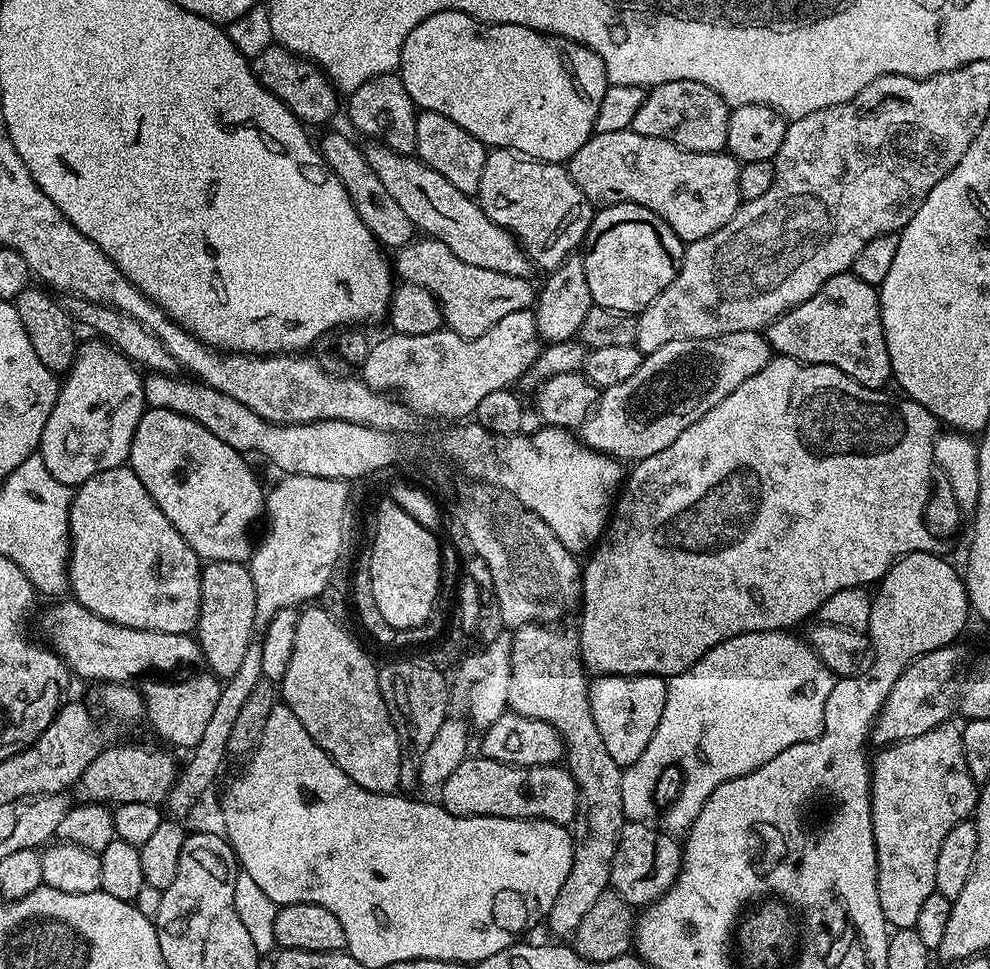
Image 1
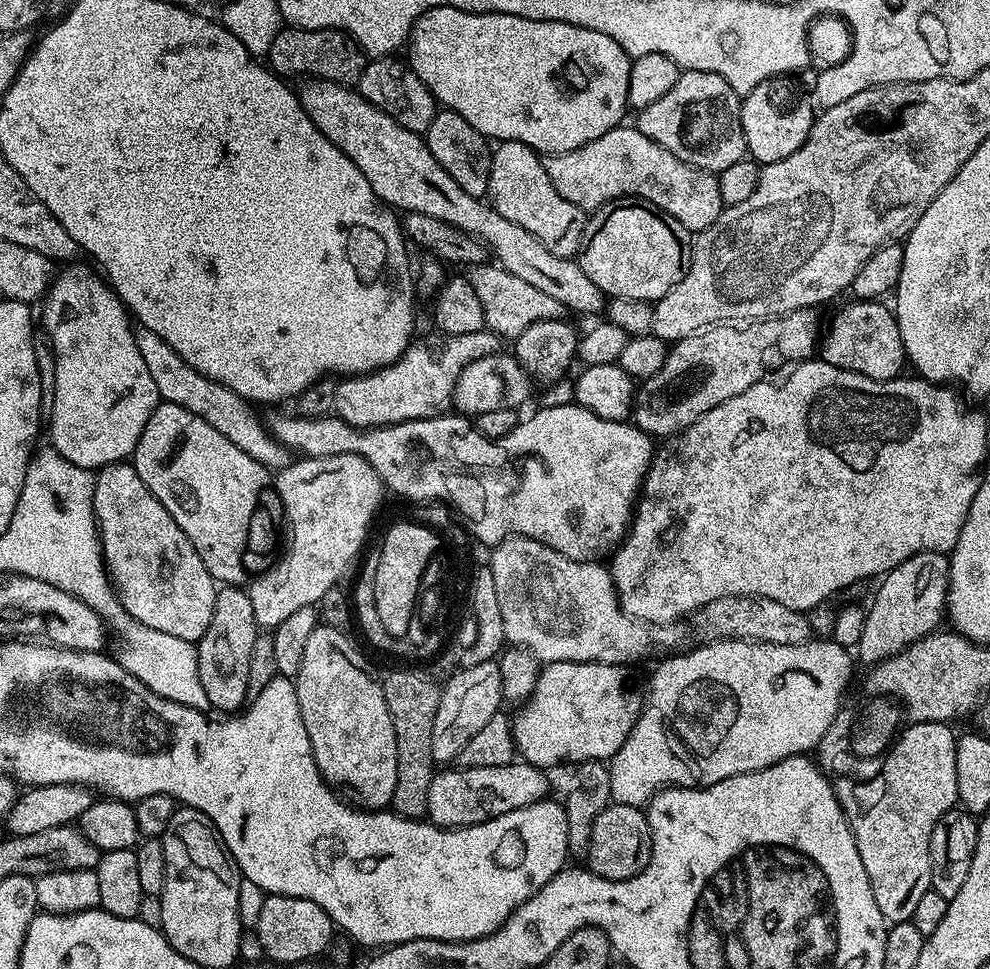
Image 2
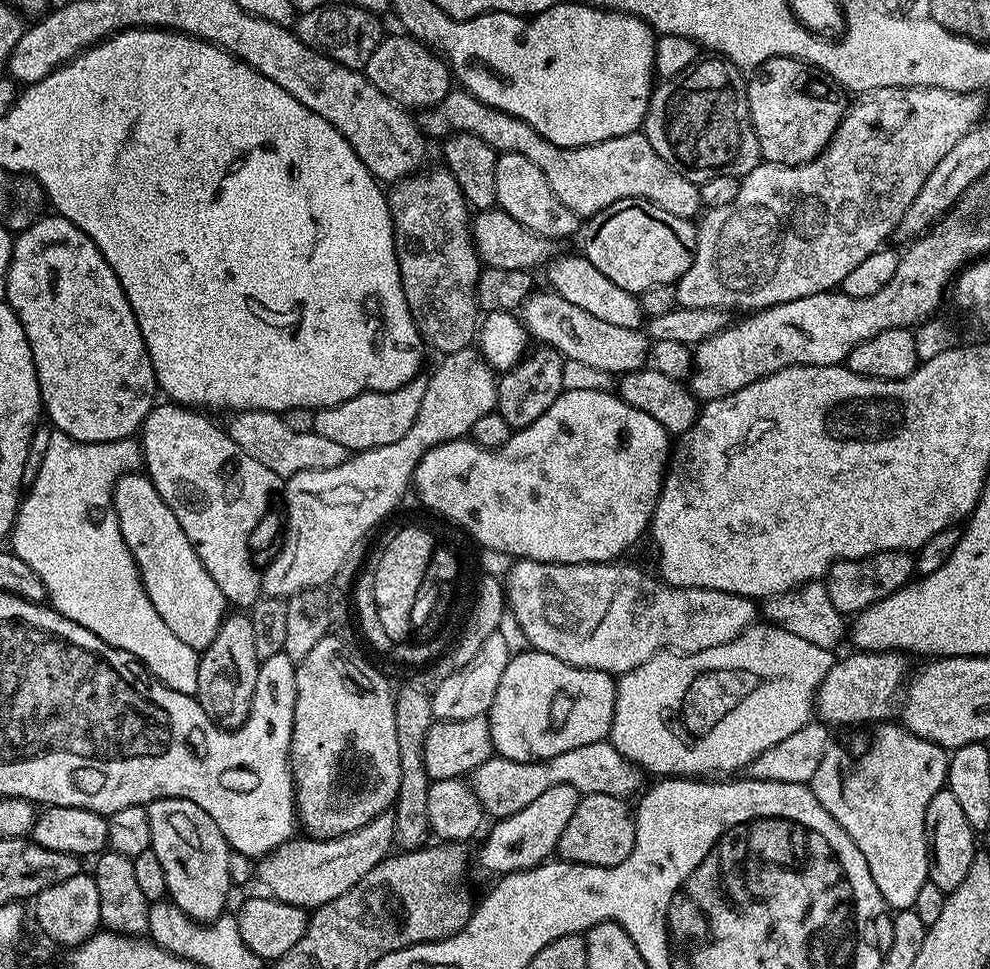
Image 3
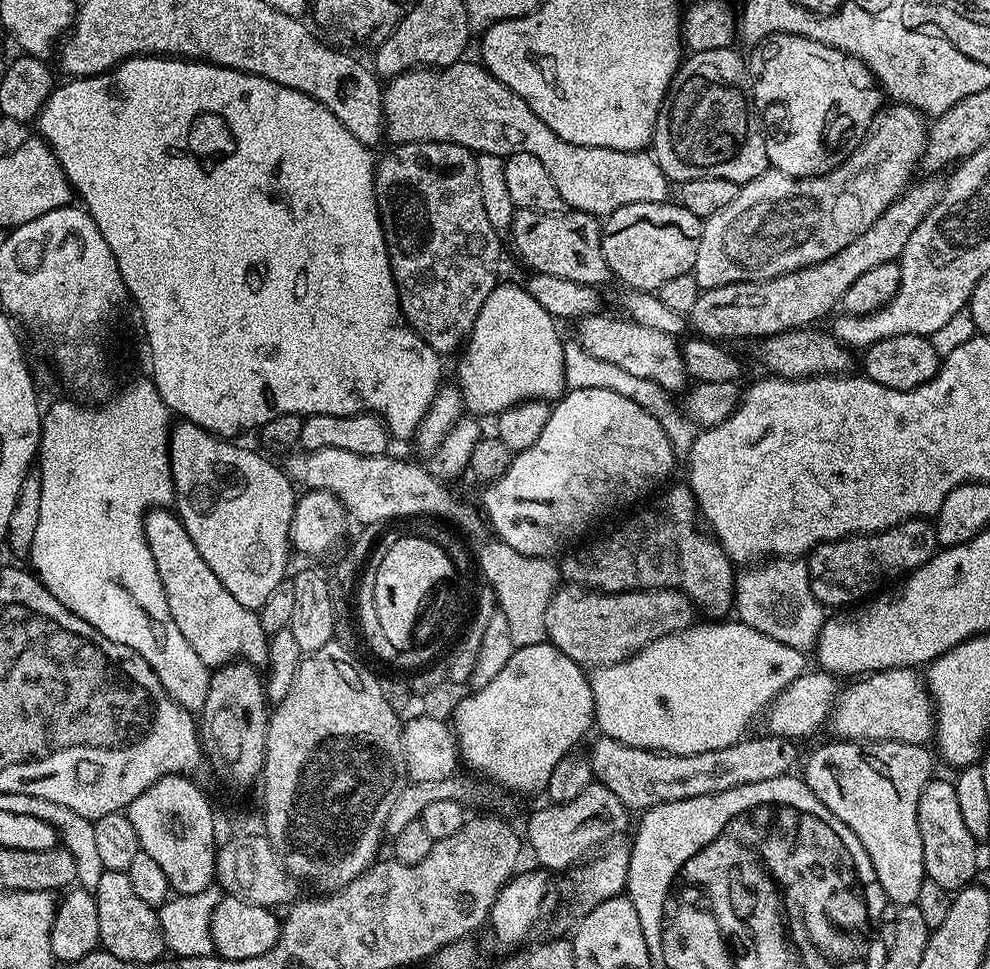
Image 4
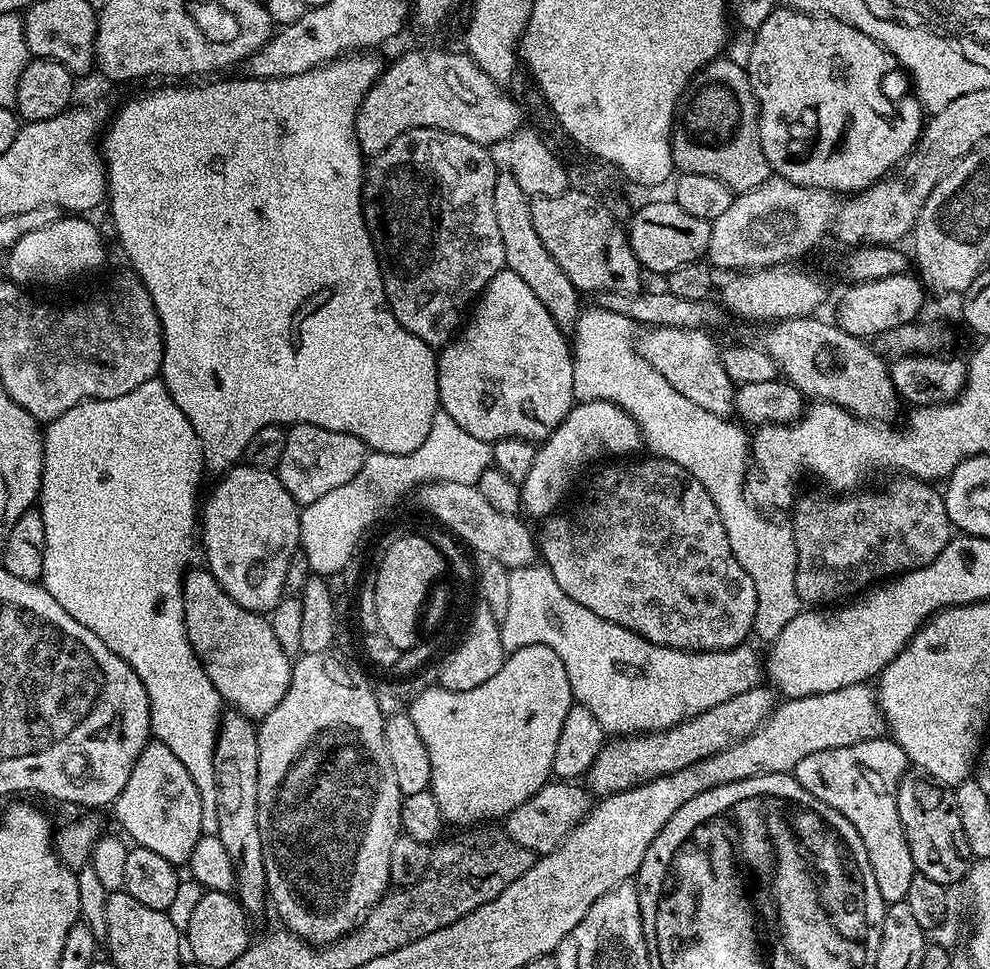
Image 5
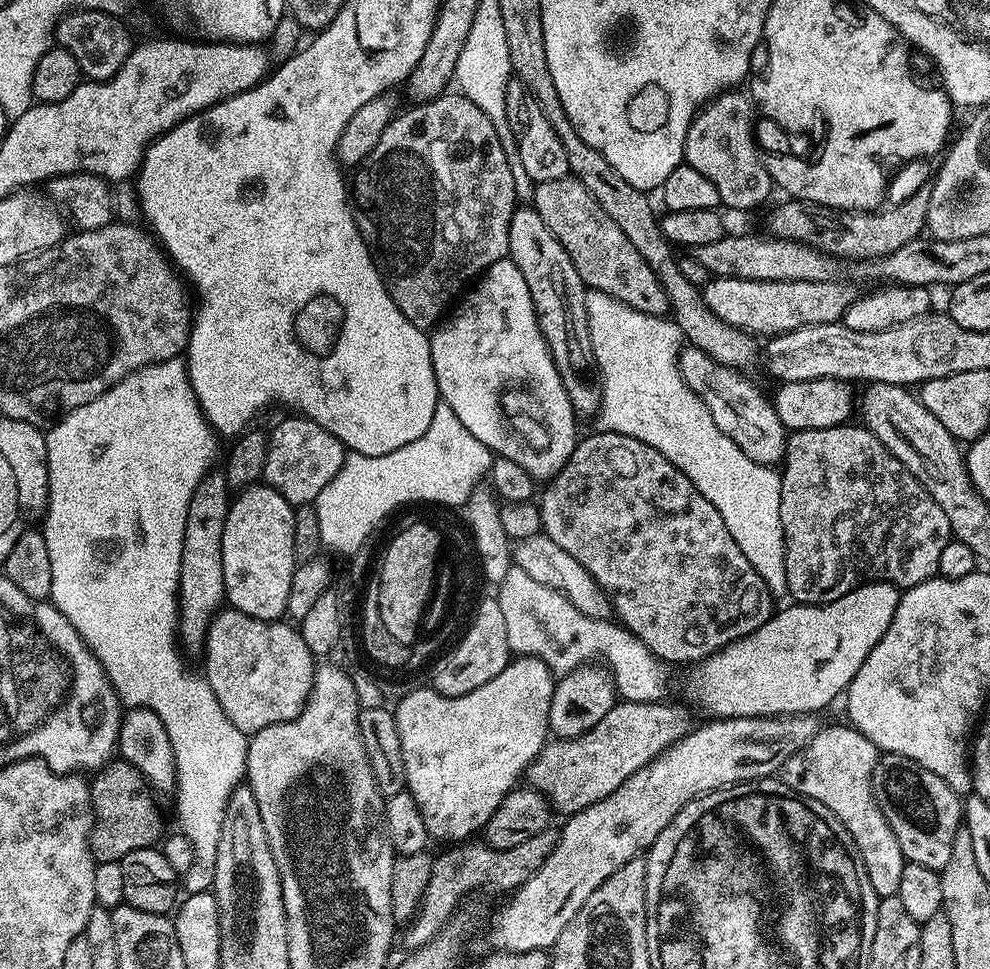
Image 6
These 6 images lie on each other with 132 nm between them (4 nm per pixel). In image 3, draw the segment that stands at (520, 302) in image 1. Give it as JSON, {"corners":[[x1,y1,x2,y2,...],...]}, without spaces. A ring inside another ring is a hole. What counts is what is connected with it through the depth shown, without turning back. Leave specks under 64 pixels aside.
{"corners":[[551,290,543,291,537,296,529,295,522,304,522,323,533,341,558,350,565,360,583,362,585,366,594,366,594,370,609,374,639,372,645,367,646,336,640,328,601,322,594,314,586,314,586,310,574,306,574,302,566,302,566,298]]}

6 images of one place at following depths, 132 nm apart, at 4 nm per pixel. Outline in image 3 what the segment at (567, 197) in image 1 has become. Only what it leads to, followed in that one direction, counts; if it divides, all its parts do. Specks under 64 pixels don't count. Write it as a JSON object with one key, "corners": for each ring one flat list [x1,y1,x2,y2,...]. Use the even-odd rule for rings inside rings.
{"corners":[[501,152,496,157,494,170,494,186,496,187,496,203,510,218,522,222,535,236,545,236,548,240,559,242,567,236,581,231,582,220,576,215,554,190,550,190,550,182,546,182,546,174,530,162,530,158,522,158,522,154]]}

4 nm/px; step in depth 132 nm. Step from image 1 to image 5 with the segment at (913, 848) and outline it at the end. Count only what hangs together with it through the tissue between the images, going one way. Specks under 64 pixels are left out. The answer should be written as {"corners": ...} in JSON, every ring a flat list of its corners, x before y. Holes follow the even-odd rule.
{"corners":[[881,738,854,746,818,750,818,754,802,758,794,769,796,781,806,791,842,814,842,818,858,830,862,846,866,846,872,877,878,882,878,894,882,894,885,905,907,900,910,882,918,874,902,830,902,818,898,818,898,790,909,768,908,755,895,739]]}

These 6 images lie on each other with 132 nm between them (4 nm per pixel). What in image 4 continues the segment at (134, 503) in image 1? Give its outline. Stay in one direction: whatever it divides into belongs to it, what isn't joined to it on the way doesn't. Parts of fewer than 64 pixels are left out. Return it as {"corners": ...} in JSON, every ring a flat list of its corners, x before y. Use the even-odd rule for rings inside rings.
{"corners":[[164,506,153,507,143,513,142,525,145,542,147,542,148,550,156,563,158,578,166,598,166,606,170,610,170,618,174,618,178,630,182,630,182,638,186,638,186,642,190,642,194,654,198,654,198,658,202,658,202,662,209,666,222,664,225,658,235,657,232,656,235,652,241,652,244,655,241,657,253,665,260,666,260,663,265,663,268,660,270,637,262,630,259,615,253,609,242,606,242,602,237,602,231,596,230,590,226,590,222,586,222,582,218,582,218,574,214,574,214,570,210,570,210,566,206,566,206,562,202,562,202,558,198,554,198,546,194,546,194,542,190,542,190,534,186,534,175,511]]}

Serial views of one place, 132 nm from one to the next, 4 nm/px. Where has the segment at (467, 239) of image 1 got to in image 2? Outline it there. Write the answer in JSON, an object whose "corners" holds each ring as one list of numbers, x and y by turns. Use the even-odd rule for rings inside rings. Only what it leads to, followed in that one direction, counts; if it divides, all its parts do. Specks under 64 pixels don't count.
{"corners":[[315,78,301,84,304,85,298,88,300,104,310,122,314,122,323,136,330,138,330,142,334,142,334,146,338,146,338,150,366,174,366,182,370,182,374,194,383,203,401,213,430,214,430,218,458,226,458,230,485,245,499,267,514,274,514,278,523,278,529,286,542,290,542,294,550,294,550,298,563,304,569,313,592,316,595,312,605,311,604,292,586,278,580,263,566,256,550,254,530,230,522,230,522,226,510,222,510,218,502,218,502,214,483,199,466,194,466,190,438,166,438,158,430,154,428,141,421,133,398,126,390,114,366,102,355,87]]}

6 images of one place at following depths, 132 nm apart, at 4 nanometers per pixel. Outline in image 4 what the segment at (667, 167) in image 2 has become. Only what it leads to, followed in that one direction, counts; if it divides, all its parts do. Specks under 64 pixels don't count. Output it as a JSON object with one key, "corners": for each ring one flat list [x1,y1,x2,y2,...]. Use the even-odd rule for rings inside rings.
{"corners":[[451,64,439,74,432,70,413,70,391,79,382,95,386,130,396,139,395,143,450,143,467,148,473,154,485,152,505,158,519,152,534,154,534,158,546,166,546,174,550,174,554,186,558,186,565,205,597,218,606,218,622,206,642,202,663,204,669,199,670,181,656,165,655,156,644,150,623,152,578,146,558,138,523,98,476,64]]}

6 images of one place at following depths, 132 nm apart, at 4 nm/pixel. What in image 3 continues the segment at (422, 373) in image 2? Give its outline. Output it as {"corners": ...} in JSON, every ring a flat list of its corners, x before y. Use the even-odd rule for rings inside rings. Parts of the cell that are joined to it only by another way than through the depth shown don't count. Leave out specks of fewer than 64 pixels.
{"corners":[[417,378,389,392,363,392,338,406,321,408,314,418,314,431,338,442,352,454,378,446,390,446,390,442,398,442,398,438,414,426,414,418,418,418,418,406,422,406,422,394,426,394,427,385,427,379]]}

